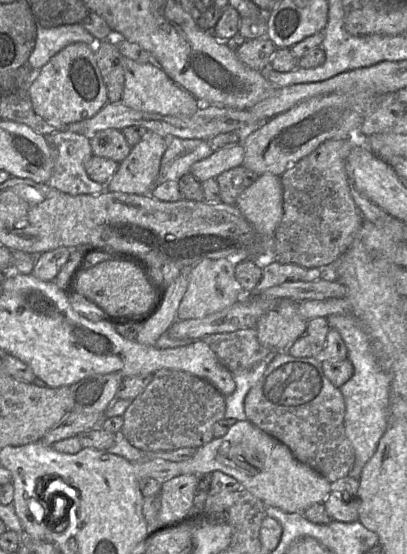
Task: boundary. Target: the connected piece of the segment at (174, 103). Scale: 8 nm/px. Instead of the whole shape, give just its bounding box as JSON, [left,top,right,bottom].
[121,57,202,116]

